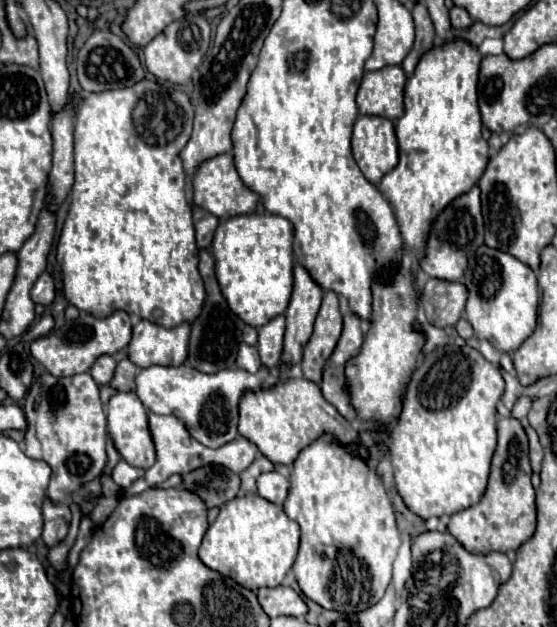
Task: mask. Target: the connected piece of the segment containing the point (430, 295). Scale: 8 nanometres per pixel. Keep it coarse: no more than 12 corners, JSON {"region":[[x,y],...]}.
{"region":[[430,278],[422,308],[430,324],[454,326],[466,304],[464,284]]}

